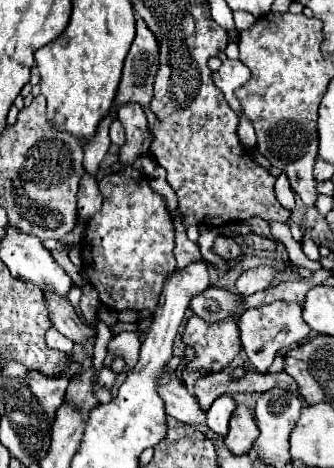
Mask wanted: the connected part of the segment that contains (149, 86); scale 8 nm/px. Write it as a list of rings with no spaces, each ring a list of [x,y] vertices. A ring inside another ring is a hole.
[[[137,18],[137,36],[131,44],[131,50],[125,58],[125,68],[121,76],[121,84],[115,96],[115,108],[137,102],[149,108],[149,100],[153,98],[153,82],[159,66],[159,46],[153,32],[147,24]]]

